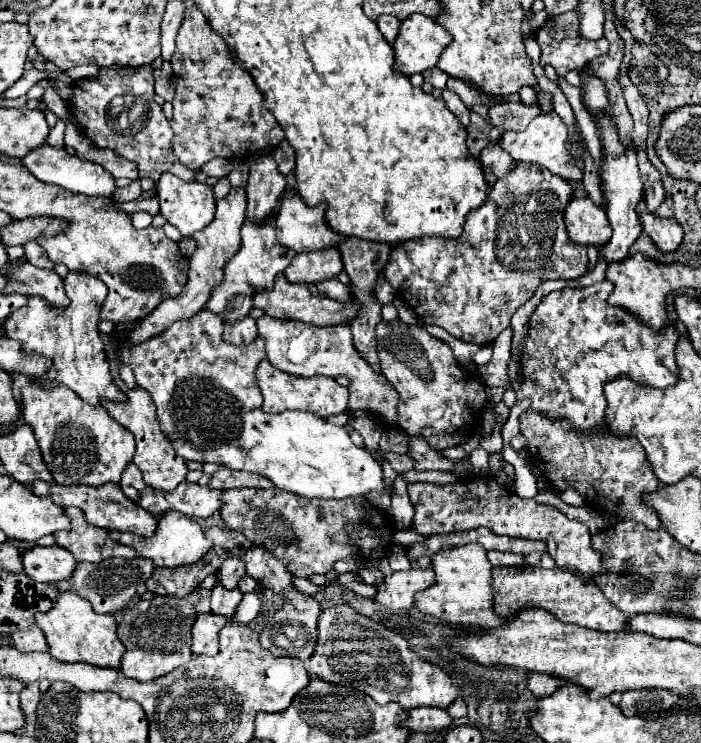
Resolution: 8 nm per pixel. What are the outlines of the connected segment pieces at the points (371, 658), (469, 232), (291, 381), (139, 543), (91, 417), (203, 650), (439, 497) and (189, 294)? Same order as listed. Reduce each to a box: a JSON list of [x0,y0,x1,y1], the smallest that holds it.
[[307,604,457,710],[383,160,587,346],[257,360,349,416],[109,512,211,568],[21,382,135,484],[191,612,227,656],[409,478,605,580],[109,188,245,352]]

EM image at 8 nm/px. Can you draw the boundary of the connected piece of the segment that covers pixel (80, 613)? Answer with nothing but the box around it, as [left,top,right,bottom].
[35,592,125,668]

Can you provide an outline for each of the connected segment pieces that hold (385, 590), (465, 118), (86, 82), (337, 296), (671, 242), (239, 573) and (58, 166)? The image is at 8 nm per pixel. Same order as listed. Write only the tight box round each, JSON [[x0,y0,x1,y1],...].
[[377,570,435,610],[441,90,469,128],[71,64,197,182],[317,278,351,300],[641,202,683,252],[221,558,245,590],[23,144,115,198]]

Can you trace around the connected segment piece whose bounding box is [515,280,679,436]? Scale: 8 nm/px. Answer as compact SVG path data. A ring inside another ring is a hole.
M603 280L587 288L563 288L547 294L529 320L527 342L519 354L521 382L515 390L517 400L529 400L531 410L543 414L549 420L567 420L575 432L587 436L591 432L603 434L607 428L607 400L603 386L619 376L629 376L641 386L667 388L679 380L679 368L675 362L675 328L665 328L661 332L649 332L635 316L609 306L607 298L613 292L613 282Z

